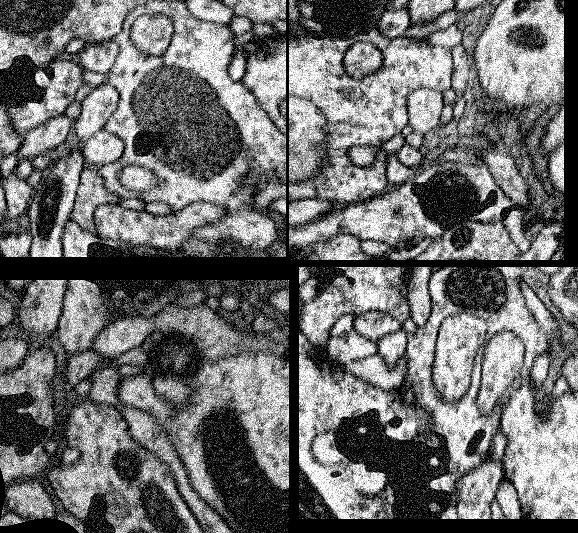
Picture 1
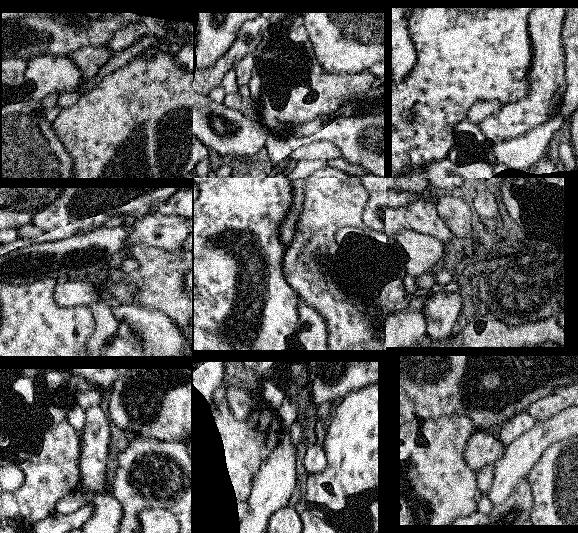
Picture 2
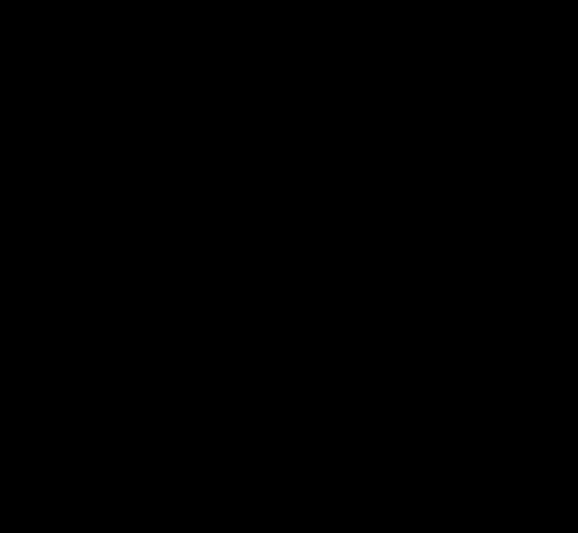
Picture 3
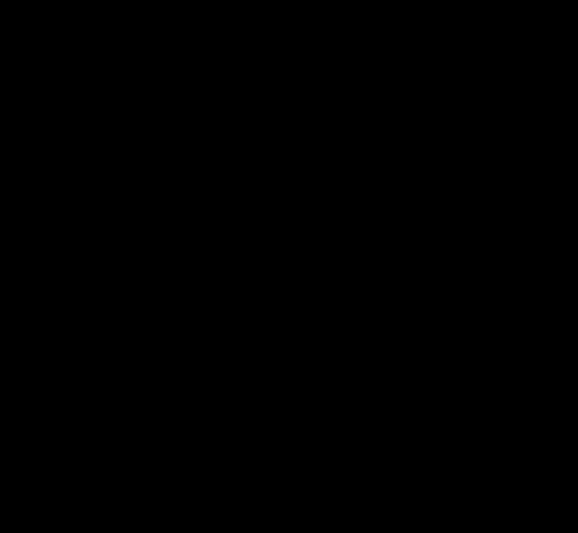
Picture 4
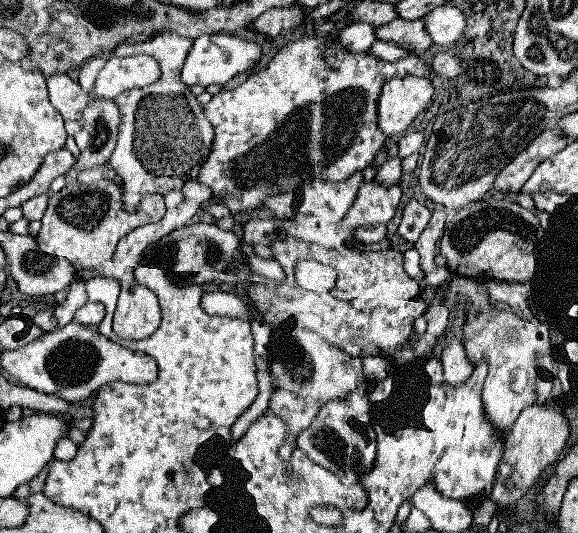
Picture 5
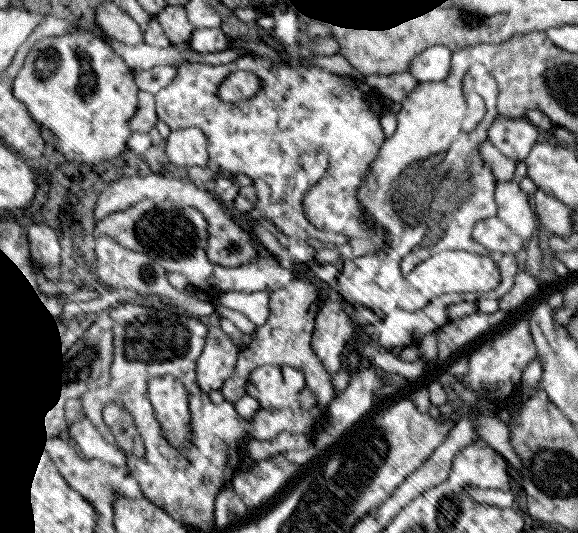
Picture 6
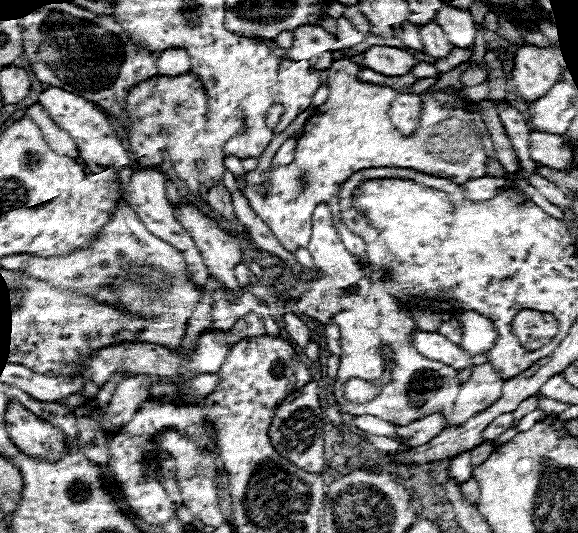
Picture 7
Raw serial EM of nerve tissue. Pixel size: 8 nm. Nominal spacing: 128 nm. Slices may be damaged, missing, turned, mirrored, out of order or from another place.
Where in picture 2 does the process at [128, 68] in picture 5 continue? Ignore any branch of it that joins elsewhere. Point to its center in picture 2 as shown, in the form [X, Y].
[524, 453]

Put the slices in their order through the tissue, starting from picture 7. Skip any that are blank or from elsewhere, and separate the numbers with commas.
7, 6, 1, 2, 5

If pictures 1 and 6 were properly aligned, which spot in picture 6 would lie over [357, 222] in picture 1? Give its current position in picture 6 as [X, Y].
[270, 270]

